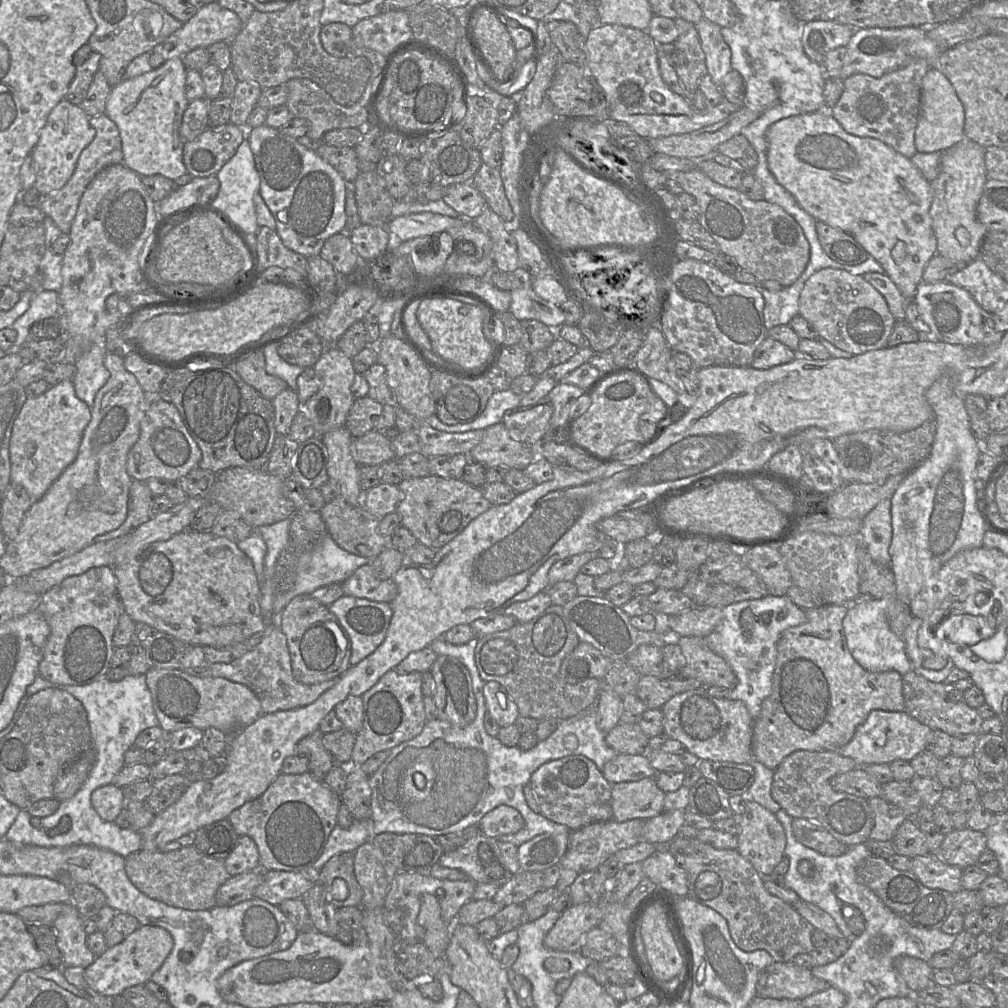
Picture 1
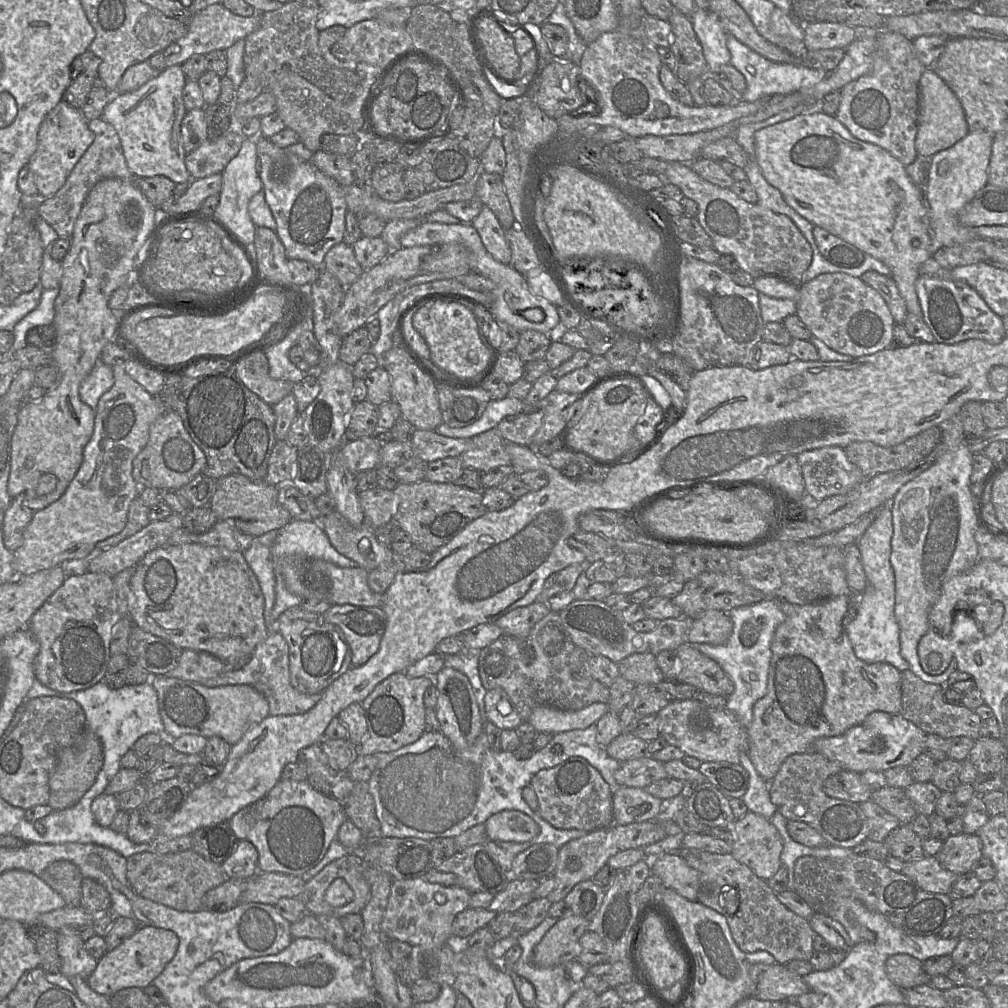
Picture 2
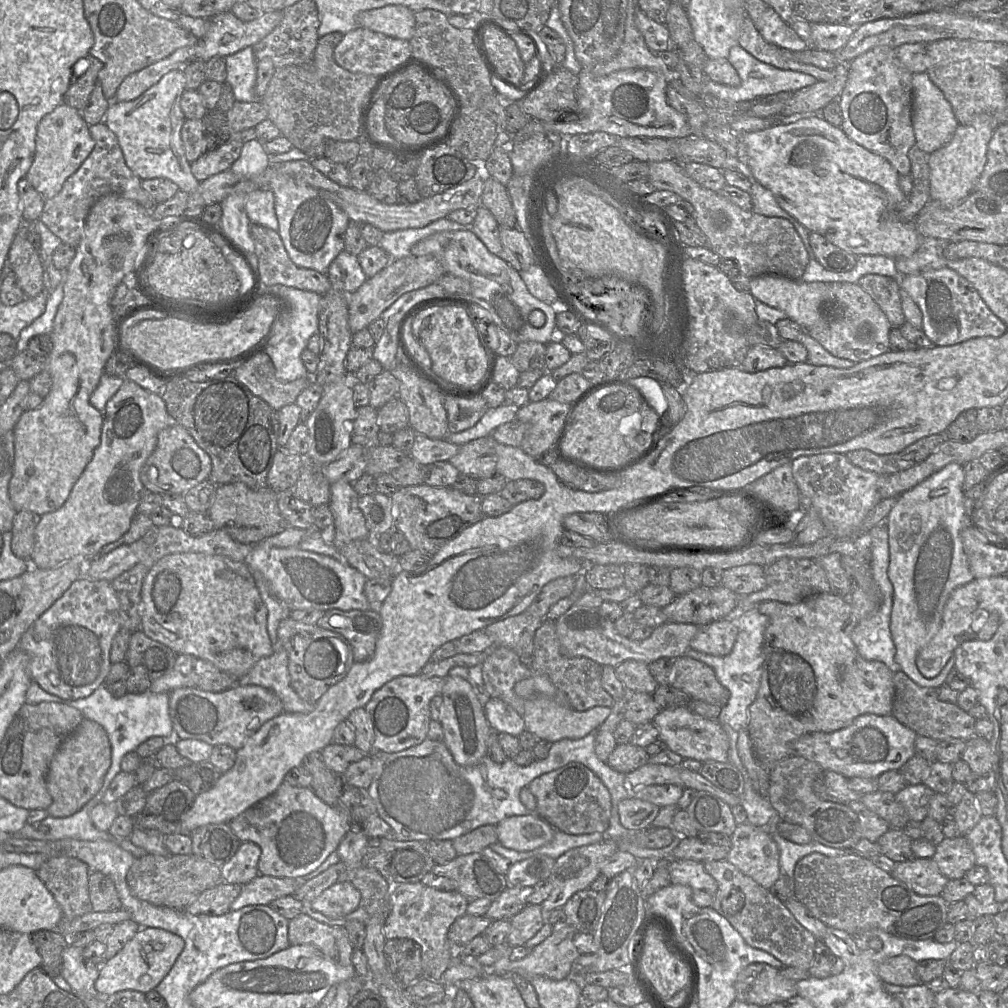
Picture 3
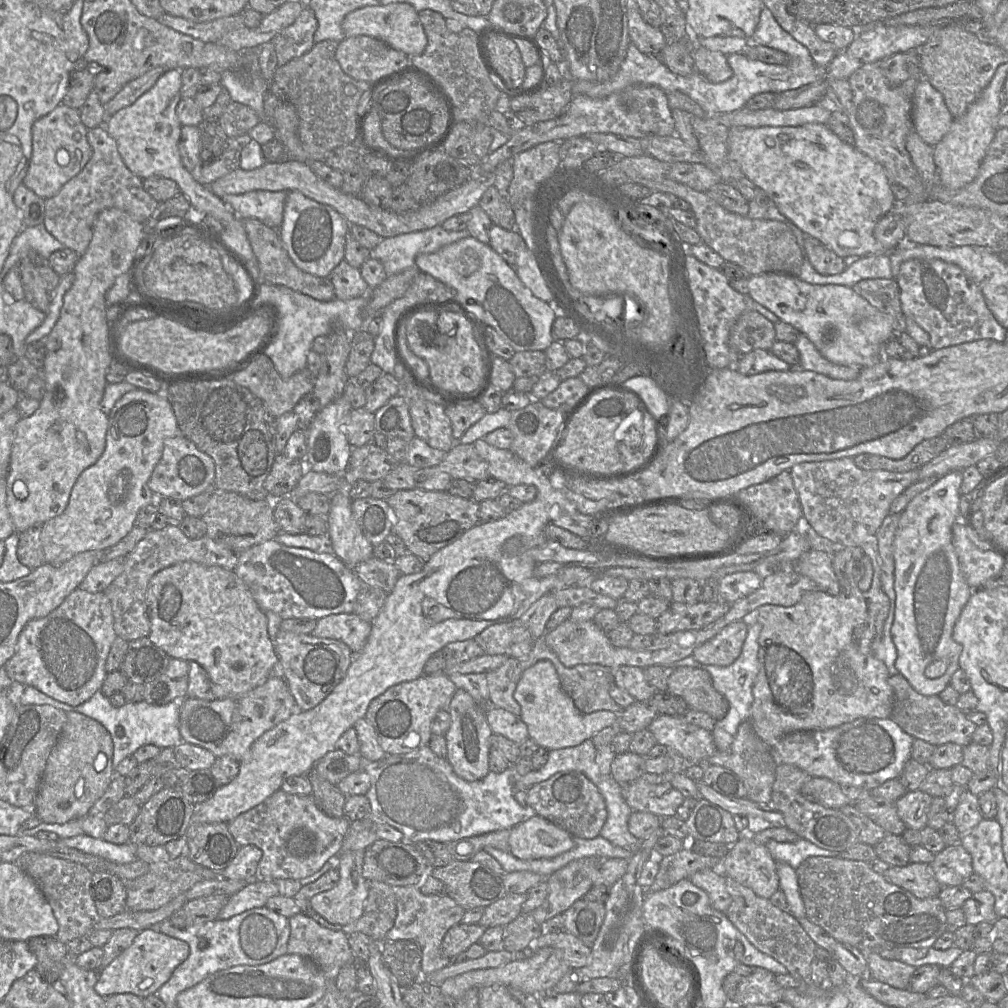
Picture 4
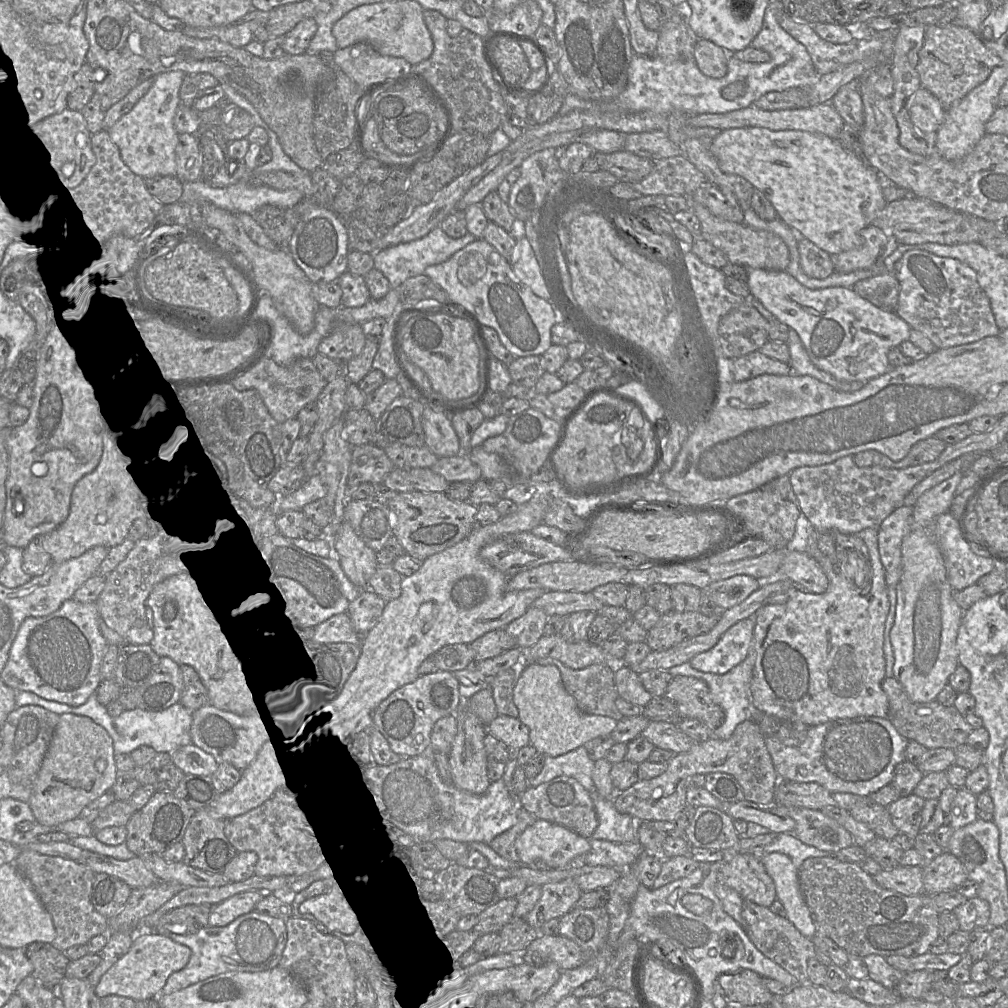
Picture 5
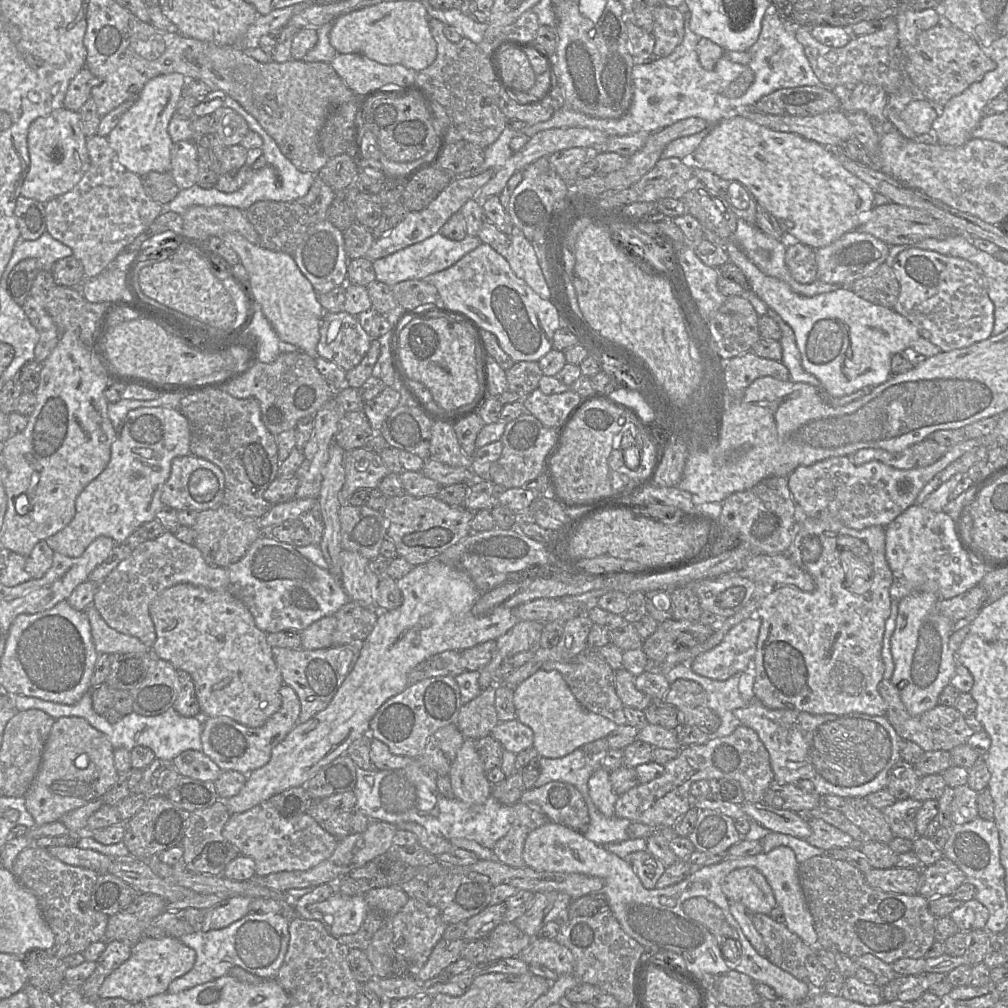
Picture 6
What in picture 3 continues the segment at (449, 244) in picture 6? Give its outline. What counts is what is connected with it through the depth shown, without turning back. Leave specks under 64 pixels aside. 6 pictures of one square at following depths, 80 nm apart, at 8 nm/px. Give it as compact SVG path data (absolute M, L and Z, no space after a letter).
M433 227L412 228L384 233L379 247L381 247L391 260L398 260L411 255L411 248L419 241L439 232L447 232Z

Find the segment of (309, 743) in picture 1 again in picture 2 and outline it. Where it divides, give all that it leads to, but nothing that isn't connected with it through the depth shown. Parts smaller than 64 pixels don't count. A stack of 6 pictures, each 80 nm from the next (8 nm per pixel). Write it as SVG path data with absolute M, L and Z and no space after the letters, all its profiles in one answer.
M315 743L301 749L298 761L306 767L308 783L318 792L330 795L337 773L340 771L331 766L321 744Z

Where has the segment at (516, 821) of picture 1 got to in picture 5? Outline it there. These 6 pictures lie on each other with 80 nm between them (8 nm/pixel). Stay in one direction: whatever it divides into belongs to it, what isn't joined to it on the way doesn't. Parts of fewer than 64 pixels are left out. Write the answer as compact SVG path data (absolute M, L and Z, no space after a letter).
M536 819L517 837L515 847L522 865L538 869L563 869L591 849L589 839L542 819Z

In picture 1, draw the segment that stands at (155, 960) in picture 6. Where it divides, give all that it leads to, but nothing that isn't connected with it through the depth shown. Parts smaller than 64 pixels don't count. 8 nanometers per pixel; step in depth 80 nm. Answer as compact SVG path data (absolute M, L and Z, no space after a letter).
M140 925L122 942L107 948L96 960L85 968L84 977L96 992L114 997L132 986L146 984L164 963L173 949L174 939L165 929L158 926Z

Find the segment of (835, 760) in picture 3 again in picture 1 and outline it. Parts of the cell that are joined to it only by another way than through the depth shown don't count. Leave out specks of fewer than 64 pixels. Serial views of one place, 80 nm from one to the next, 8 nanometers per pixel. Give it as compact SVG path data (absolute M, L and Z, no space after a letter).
M872 710L864 723L857 727L850 742L838 749L837 752L852 758L859 767L871 764L890 764L895 760L911 761L927 748L932 732L932 729L905 711Z

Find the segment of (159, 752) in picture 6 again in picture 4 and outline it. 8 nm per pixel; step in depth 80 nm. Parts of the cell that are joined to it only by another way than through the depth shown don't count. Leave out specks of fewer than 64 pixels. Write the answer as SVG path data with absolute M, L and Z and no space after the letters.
M26 686L19 694L19 705L51 705L65 712L78 712L100 722L110 733L113 745L113 767L116 770L119 763L127 756L143 745L153 744L159 748L167 748L179 745L182 740L179 731L180 701L174 700L166 705L155 706L147 702L125 703L121 707L114 707L101 690L98 690L86 702L78 706L70 706L44 694L32 686Z

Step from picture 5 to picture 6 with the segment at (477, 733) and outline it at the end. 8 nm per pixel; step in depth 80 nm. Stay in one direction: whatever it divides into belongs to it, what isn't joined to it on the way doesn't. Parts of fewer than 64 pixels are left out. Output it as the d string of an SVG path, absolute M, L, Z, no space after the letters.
M465 738L449 772L454 797L469 805L483 804L493 787L481 764L475 741Z

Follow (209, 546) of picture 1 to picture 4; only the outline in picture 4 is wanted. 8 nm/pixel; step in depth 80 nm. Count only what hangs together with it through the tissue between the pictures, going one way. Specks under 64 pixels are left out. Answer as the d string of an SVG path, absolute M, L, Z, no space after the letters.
M181 562L164 568L153 575L150 579L146 602L148 606L148 616L150 620L149 639L171 658L182 659L185 661L195 661L200 664L207 672L213 682L213 691L216 699L238 698L249 691L263 685L271 677L272 669L279 665L278 655L275 650L274 641L268 634L268 618L266 613L258 606L248 586L236 575L233 570L227 570L220 566L204 566L196 562Z

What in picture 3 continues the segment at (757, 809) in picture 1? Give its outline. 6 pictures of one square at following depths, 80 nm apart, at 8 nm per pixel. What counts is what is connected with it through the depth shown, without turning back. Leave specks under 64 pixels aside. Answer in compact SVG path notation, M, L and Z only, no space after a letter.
M749 822L736 826L727 860L743 874L770 890L781 876L780 852L768 829Z

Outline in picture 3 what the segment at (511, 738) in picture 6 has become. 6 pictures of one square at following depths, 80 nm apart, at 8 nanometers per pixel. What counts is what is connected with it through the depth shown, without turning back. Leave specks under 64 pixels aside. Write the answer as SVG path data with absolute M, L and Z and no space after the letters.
M490 697L484 706L486 719L493 731L518 737L526 728L523 717L505 701Z

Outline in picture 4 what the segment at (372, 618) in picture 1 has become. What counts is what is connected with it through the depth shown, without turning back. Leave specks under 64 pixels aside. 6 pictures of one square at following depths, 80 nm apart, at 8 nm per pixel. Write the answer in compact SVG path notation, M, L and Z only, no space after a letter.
M354 613L332 614L317 621L312 635L340 640L348 645L354 654L358 654L365 646L371 629L371 622L362 620Z

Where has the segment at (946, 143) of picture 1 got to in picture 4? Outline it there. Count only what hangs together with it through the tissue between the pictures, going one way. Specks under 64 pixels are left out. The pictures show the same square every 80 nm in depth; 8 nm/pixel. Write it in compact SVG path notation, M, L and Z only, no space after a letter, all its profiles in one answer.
M921 77L912 97L913 130L934 147L948 133L953 120L943 95Z

